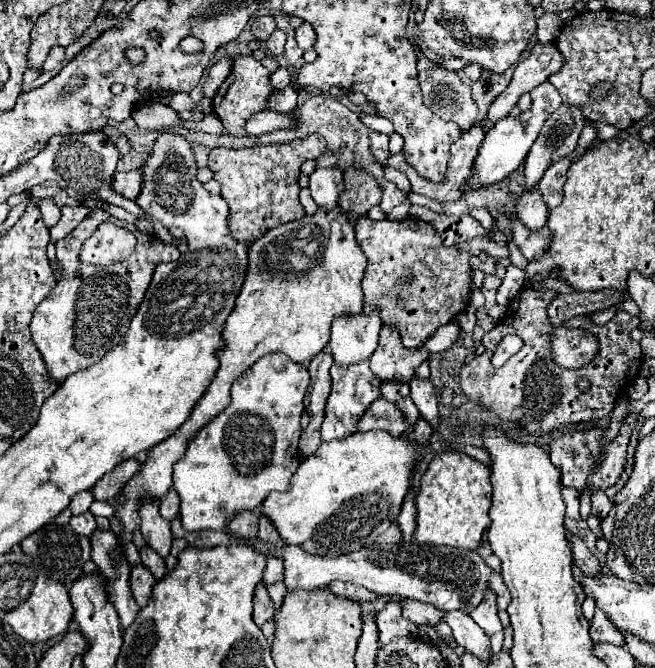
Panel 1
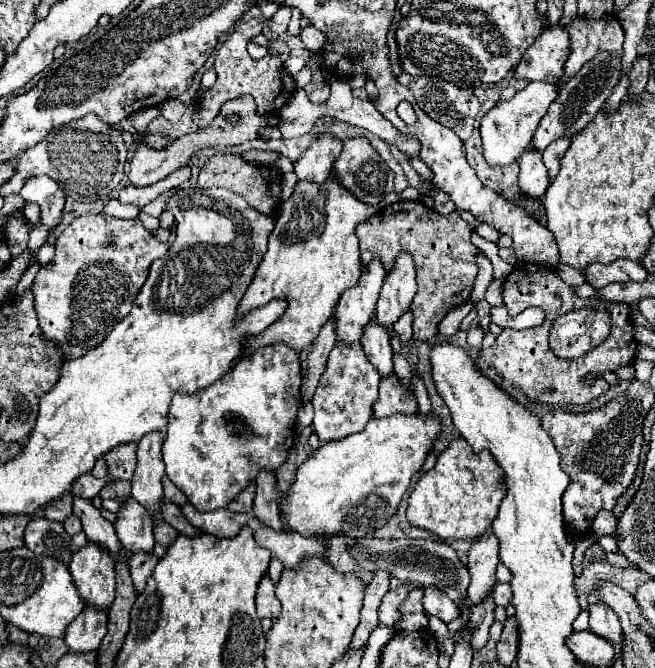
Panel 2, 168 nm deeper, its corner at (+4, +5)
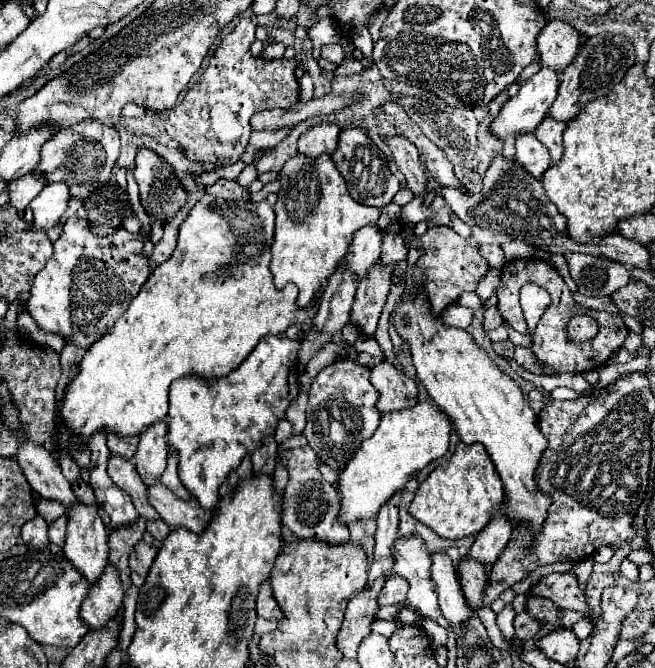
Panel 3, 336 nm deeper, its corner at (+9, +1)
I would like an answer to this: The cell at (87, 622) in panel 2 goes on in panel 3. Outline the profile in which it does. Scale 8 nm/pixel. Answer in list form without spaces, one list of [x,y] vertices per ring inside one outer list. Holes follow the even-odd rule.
[[[106,564],[102,578],[90,586],[90,592],[82,604],[82,618],[90,630],[106,626],[112,614],[120,608],[124,598],[124,588],[118,576],[118,570],[112,564]]]

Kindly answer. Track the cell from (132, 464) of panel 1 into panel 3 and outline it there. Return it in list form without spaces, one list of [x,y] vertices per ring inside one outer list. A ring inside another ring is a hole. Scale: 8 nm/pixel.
[[[108,434],[108,448],[112,454],[118,454],[126,460],[130,460],[136,452],[136,446],[138,446],[138,440],[140,436],[134,436],[134,438],[118,438],[116,434]]]

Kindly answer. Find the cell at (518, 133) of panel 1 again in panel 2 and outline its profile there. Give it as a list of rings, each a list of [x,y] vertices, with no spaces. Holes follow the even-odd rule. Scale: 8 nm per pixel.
[[[529,82],[525,90],[517,92],[511,100],[495,104],[481,118],[481,140],[483,140],[483,156],[489,166],[507,166],[515,162],[531,144],[531,138],[539,126],[543,114],[547,114],[549,104],[557,98],[557,86],[547,82]]]

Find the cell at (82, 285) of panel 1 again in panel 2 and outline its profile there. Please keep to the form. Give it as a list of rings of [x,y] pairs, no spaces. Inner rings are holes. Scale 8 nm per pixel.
[[[87,214],[75,218],[59,234],[53,260],[45,264],[33,280],[33,294],[41,332],[49,342],[55,342],[55,346],[59,346],[63,360],[81,358],[99,342],[103,342],[103,338],[113,330],[113,326],[129,314],[133,300],[139,294],[139,288],[147,280],[151,262],[163,258],[167,250],[169,246],[165,242],[159,242],[151,232],[147,232],[139,218],[119,220],[105,214]],[[107,236],[115,236],[115,242],[107,244]]]

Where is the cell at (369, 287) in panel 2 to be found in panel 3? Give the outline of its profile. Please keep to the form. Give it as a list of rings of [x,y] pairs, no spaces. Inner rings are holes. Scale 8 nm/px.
[[[364,226],[354,234],[346,254],[346,266],[358,276],[358,280],[364,278],[370,266],[374,264],[374,260],[378,260],[380,242],[382,242],[382,234],[378,226]]]

